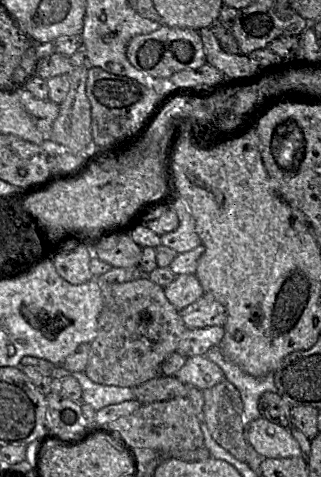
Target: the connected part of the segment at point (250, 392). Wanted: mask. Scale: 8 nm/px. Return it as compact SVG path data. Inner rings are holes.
M219 346L210 348L205 356L217 364L224 372L227 379L239 391L243 403L244 429L253 420L261 417L258 410L260 396L267 391L275 392L273 374L263 377L254 377L244 372L236 364L229 361L222 353Z

